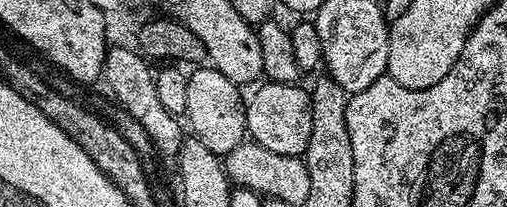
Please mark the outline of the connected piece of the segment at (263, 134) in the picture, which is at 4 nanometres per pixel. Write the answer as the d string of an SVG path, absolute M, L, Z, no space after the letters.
M264 82L264 87L256 86L251 99L246 100L247 108L247 135L254 142L259 143L265 149L273 149L273 153L282 155L302 156L309 145L309 133L313 133L313 109L308 88L293 83Z

